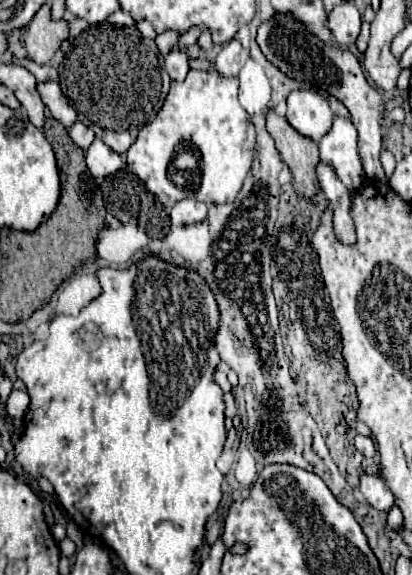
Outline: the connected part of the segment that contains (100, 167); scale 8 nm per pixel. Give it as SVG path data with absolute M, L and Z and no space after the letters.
M98 138L86 150L86 162L88 162L88 170L92 172L92 176L100 176L100 178L116 174L122 168L120 156L112 148L106 148L106 144L102 144L102 140Z

